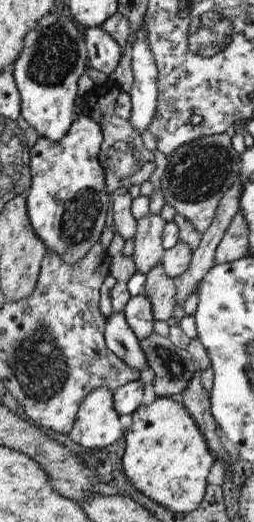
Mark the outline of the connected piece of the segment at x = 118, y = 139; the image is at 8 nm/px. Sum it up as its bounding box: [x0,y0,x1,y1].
[80,85,155,194]

